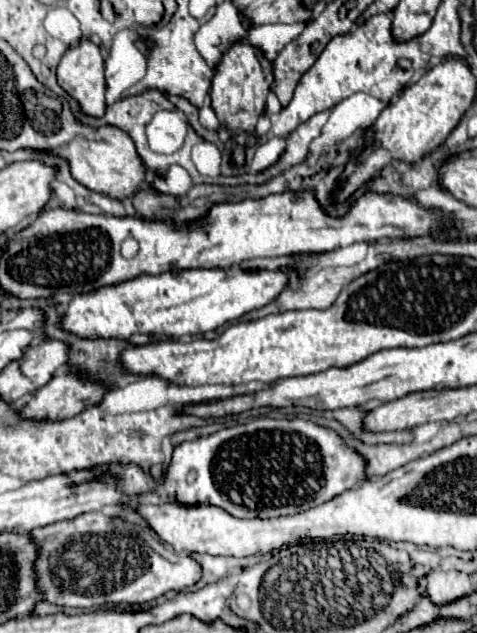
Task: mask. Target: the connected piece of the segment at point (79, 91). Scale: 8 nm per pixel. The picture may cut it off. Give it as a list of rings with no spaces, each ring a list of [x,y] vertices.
[[[82,40],[76,48],[70,48],[60,64],[58,64],[58,84],[78,102],[80,110],[88,116],[94,118],[102,118],[104,110],[106,110],[106,102],[104,102],[104,60],[100,54],[100,48],[96,44],[92,44],[90,40]]]

